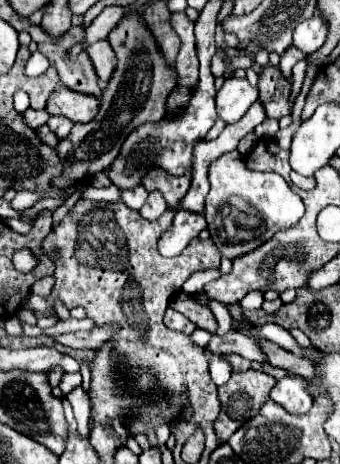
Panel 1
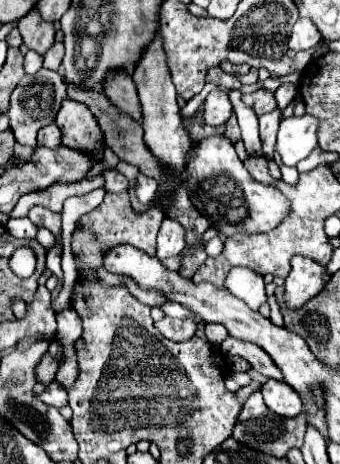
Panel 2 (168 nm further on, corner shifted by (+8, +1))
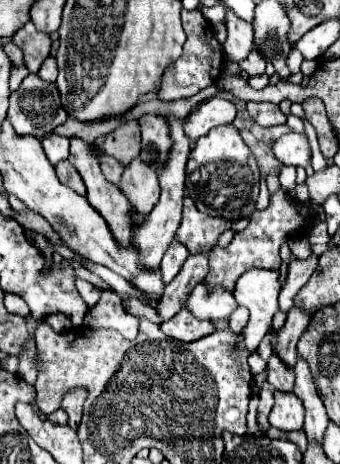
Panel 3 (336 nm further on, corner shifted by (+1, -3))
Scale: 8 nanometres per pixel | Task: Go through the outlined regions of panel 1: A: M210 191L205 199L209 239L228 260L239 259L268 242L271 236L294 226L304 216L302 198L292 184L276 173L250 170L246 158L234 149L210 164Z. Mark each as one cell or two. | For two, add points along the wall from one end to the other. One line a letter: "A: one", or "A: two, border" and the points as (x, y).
A: one

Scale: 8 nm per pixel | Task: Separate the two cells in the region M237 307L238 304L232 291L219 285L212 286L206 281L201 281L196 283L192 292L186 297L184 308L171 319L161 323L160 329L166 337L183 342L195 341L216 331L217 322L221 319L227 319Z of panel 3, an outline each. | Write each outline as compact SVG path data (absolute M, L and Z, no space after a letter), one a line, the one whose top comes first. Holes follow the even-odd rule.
M201 281L196 283L192 292L186 297L184 309L188 309L196 319L217 323L231 316L237 307L232 291Z
M181 309L174 317L160 325L166 337L190 342L210 335L217 329L217 323L208 320L196 319L188 309Z

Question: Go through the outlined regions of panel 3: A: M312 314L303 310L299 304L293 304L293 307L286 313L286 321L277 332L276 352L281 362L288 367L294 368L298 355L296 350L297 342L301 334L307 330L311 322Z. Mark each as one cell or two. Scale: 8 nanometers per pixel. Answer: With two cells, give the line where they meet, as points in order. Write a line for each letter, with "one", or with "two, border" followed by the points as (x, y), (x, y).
A: one

